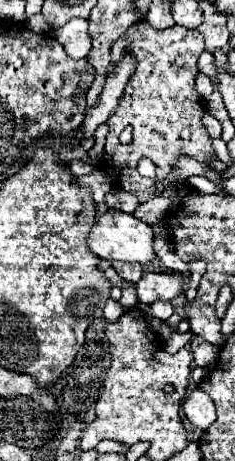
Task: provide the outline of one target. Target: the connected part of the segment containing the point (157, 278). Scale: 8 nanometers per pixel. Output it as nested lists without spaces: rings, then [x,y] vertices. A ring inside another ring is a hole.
[[[149,272],[137,282],[137,298],[143,304],[157,300],[173,300],[183,292],[183,278],[179,274],[155,274]]]

